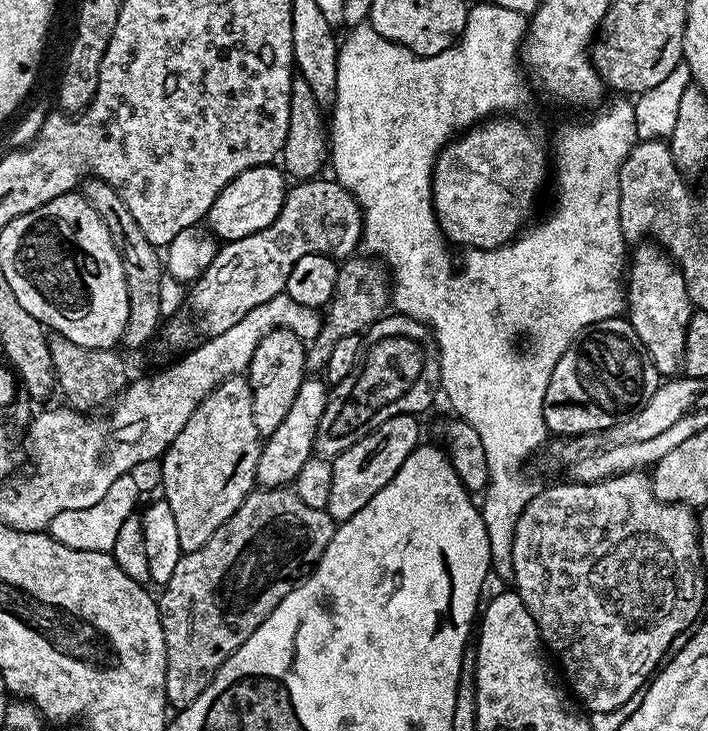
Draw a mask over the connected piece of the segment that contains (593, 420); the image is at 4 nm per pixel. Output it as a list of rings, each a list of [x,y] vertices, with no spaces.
[[[627,319],[603,320],[593,324],[587,332],[572,341],[572,345],[558,358],[558,366],[550,374],[550,386],[546,386],[544,399],[544,422],[554,437],[575,438],[588,432],[604,432],[621,424],[650,402],[654,390],[662,383],[660,371],[654,366],[646,346],[634,334],[634,326]]]

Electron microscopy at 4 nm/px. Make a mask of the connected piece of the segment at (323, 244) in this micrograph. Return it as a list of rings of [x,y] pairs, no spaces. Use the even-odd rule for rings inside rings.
[[[324,179],[293,183],[278,218],[274,218],[269,228],[217,247],[216,257],[186,296],[187,311],[192,311],[208,327],[208,336],[230,330],[254,306],[262,306],[262,302],[281,295],[290,270],[294,270],[294,262],[302,254],[323,252],[333,258],[348,258],[361,247],[364,218],[360,215],[360,203],[335,179]]]

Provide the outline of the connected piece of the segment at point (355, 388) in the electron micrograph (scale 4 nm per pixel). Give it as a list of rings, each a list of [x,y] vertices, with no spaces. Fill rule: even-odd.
[[[381,316],[366,333],[366,343],[363,345],[356,371],[342,378],[342,382],[331,385],[328,405],[322,414],[322,422],[318,422],[315,451],[321,456],[335,458],[339,452],[345,452],[350,446],[354,446],[354,442],[366,438],[366,434],[382,426],[382,422],[398,414],[421,414],[420,412],[431,406],[432,399],[438,396],[439,386],[440,351],[432,329],[409,316]]]

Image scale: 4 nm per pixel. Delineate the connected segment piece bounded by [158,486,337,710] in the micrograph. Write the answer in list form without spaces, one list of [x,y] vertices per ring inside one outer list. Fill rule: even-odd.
[[[291,487],[260,488],[253,490],[242,502],[242,506],[238,506],[238,510],[234,510],[234,514],[230,514],[230,518],[226,518],[226,522],[222,522],[218,530],[214,530],[206,546],[198,546],[198,550],[181,555],[178,566],[174,566],[174,574],[170,574],[170,582],[163,585],[161,592],[164,593],[159,593],[158,596],[160,621],[166,638],[166,698],[173,709],[179,710],[190,706],[190,702],[194,702],[194,698],[198,698],[198,694],[206,690],[206,686],[212,681],[217,670],[224,665],[226,658],[230,658],[230,654],[234,654],[238,646],[242,646],[242,642],[246,642],[246,638],[250,638],[250,634],[254,634],[254,630],[262,626],[266,618],[270,618],[274,606],[278,606],[278,602],[282,602],[282,598],[286,598],[286,594],[290,594],[290,590],[294,590],[297,584],[315,568],[336,530],[337,525],[327,511],[314,510],[314,506],[306,506],[306,502],[302,502],[302,498],[298,498],[298,494]]]

